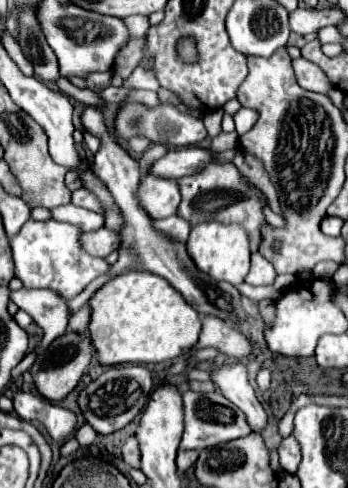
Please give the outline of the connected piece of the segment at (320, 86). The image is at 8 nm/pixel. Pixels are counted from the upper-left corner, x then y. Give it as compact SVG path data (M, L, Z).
M300 57L292 61L298 85L306 91L314 91L314 93L326 93L328 89L332 89L332 83L328 81L328 77L320 71L318 65L310 63L308 59Z

